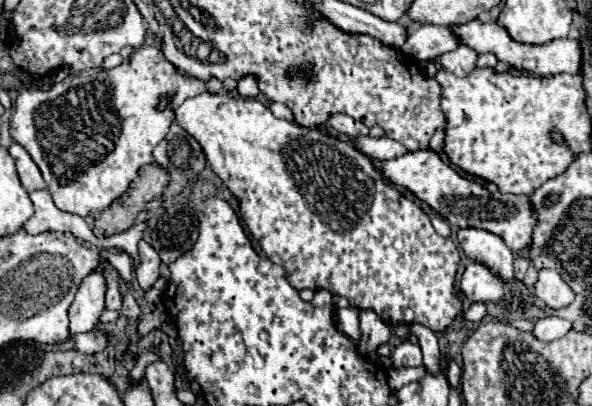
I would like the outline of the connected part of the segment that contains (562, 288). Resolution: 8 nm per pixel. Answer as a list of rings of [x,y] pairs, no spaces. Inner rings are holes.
[[[539,270],[539,280],[535,284],[535,296],[541,298],[549,308],[569,306],[575,298],[573,290],[555,270]]]

